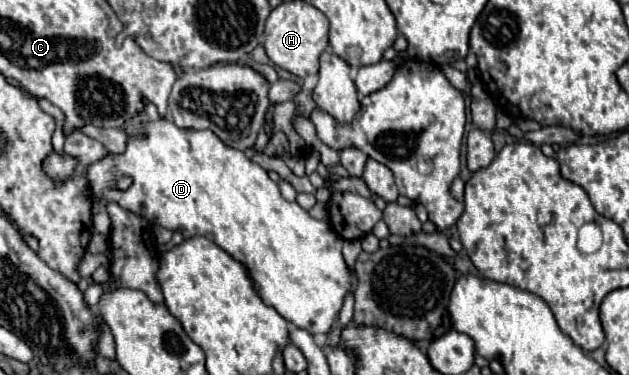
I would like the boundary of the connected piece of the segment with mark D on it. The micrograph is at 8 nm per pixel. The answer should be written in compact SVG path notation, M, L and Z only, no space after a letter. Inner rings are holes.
M143 100L143 110L137 112L137 116L125 120L123 132L127 134L125 152L109 152L101 160L89 164L85 172L91 194L99 202L115 202L137 216L145 216L151 224L159 224L173 232L179 230L183 238L205 236L249 270L265 304L275 308L287 322L293 322L311 334L325 334L331 330L343 298L351 290L351 272L341 254L343 240L327 222L311 218L297 202L287 202L281 196L279 186L267 176L267 170L249 160L245 152L229 148L209 130L177 128L171 120L159 116L155 104L149 104L147 100ZM121 176L133 180L127 190L117 188Z

